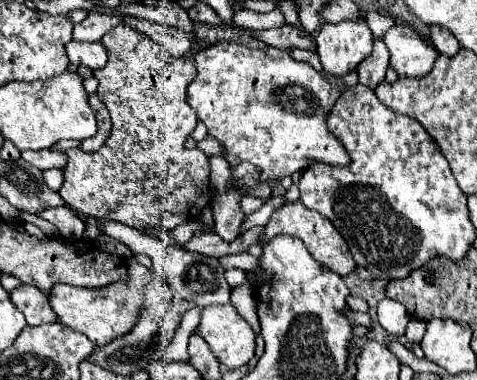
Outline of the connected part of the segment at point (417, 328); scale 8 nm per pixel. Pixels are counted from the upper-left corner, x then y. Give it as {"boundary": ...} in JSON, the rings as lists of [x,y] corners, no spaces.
{"boundary":[[[412,318],[410,324],[408,324],[408,328],[406,328],[406,338],[408,338],[408,342],[420,342],[424,330],[426,330],[426,320]]]}

